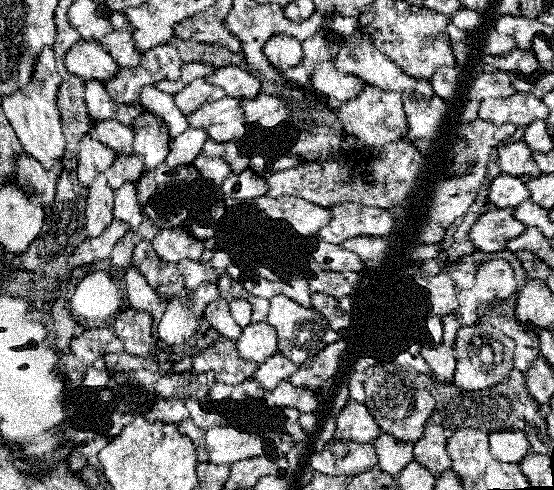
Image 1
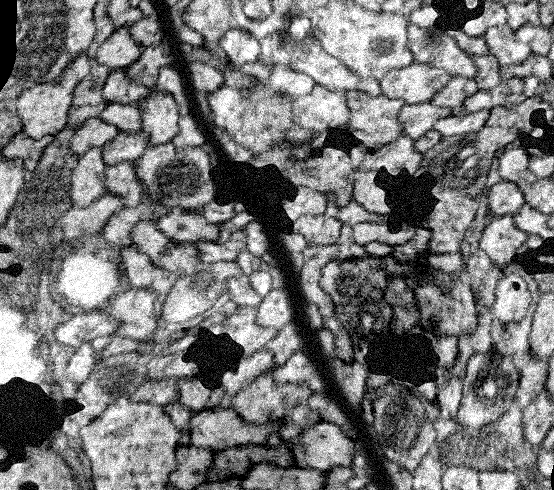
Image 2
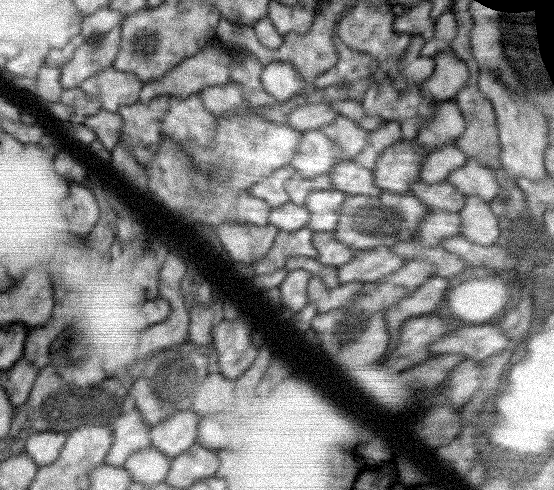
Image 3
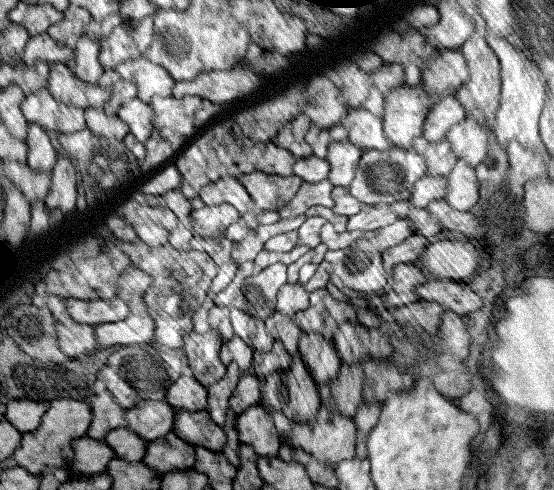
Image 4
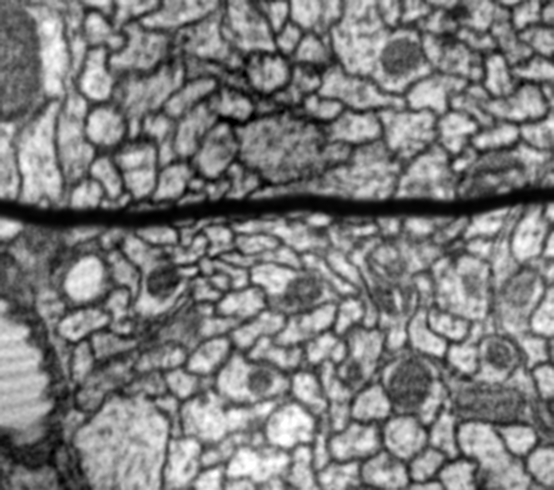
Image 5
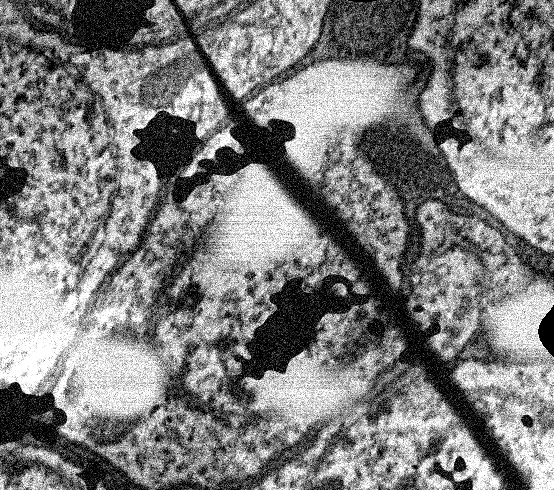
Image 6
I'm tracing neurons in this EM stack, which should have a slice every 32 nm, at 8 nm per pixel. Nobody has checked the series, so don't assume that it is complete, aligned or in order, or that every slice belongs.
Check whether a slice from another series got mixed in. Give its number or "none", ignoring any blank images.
6

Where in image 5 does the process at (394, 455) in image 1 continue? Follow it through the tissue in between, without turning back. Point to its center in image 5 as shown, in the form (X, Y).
(403, 438)

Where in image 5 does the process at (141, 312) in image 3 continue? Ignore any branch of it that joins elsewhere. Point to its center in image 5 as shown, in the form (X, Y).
(456, 329)

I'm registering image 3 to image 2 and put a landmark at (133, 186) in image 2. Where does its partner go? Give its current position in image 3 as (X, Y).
(430, 228)

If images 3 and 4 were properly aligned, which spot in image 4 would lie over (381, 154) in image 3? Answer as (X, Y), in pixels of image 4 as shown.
(388, 100)

